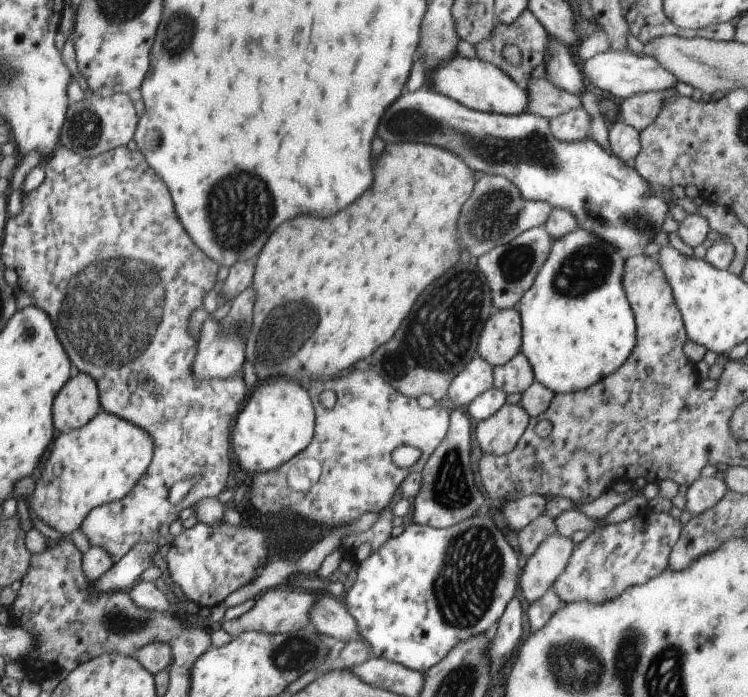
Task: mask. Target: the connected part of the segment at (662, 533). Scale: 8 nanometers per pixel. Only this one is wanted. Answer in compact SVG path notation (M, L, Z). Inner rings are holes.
M651 508L644 510L638 517L627 519L620 524L604 525L574 545L566 568L553 582L552 588L564 603L580 601L603 603L616 598L629 586L648 582L669 566L669 554L680 536L681 527L680 520L674 519L670 513L654 512Z

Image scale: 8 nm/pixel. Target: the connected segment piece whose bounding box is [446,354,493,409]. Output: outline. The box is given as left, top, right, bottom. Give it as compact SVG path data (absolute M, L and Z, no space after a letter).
M476 355L450 383L446 399L465 409L479 394L493 387L493 366Z

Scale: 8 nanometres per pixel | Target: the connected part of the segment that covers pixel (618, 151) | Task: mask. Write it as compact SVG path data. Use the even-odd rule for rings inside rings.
M622 120L616 121L609 130L608 142L612 154L621 161L632 163L641 149L640 131Z

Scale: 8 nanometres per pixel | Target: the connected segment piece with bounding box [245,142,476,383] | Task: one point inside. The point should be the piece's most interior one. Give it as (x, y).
(339, 287)

